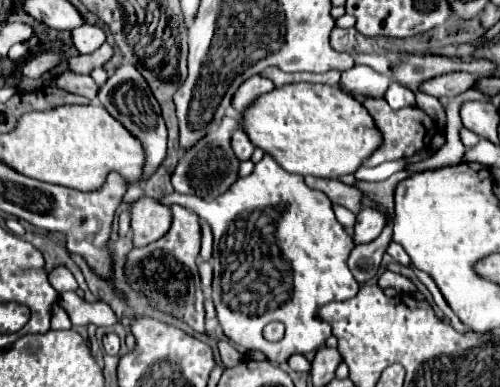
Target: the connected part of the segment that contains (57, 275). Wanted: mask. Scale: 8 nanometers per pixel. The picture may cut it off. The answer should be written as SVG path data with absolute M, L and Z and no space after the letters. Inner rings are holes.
M56 268L54 272L50 272L48 274L48 278L50 278L50 284L62 294L62 292L68 292L68 290L72 290L72 292L76 292L78 290L78 284L76 284L76 280L74 280L74 276L66 270L66 268Z

